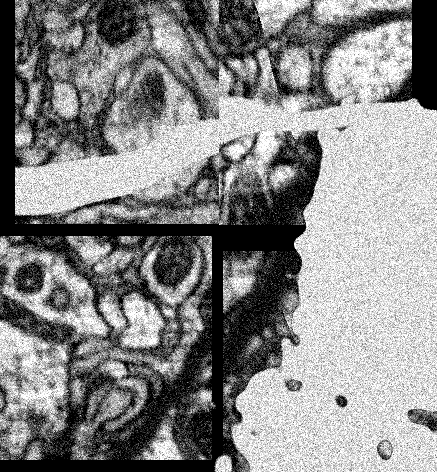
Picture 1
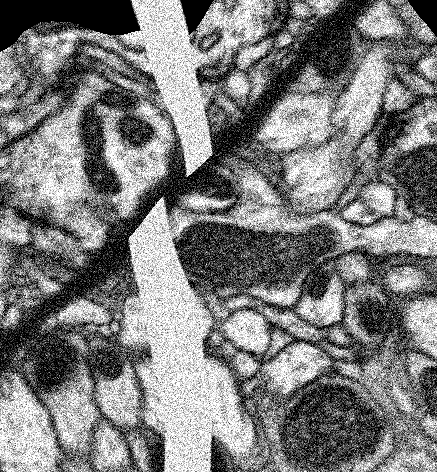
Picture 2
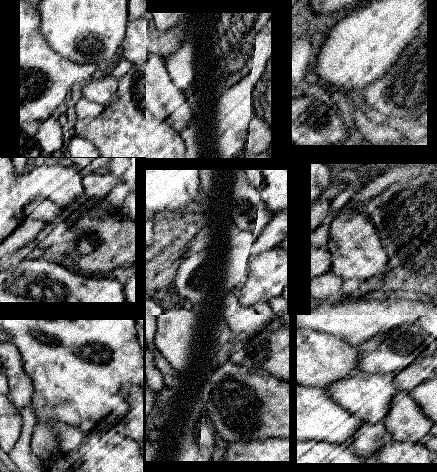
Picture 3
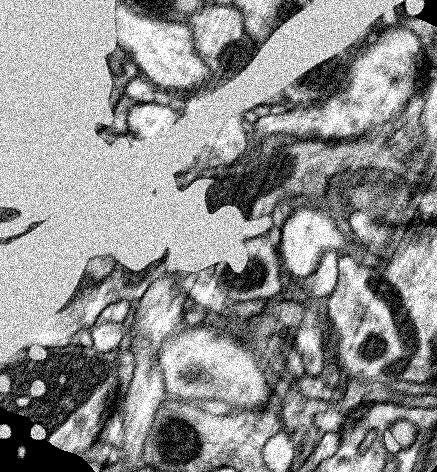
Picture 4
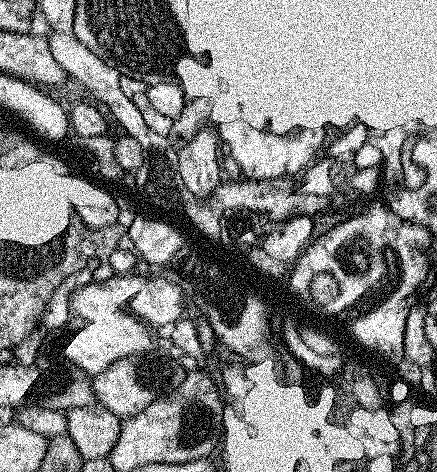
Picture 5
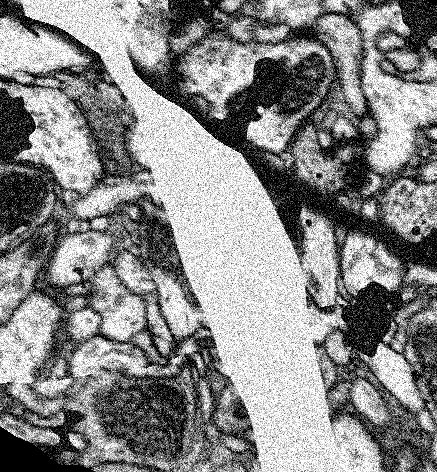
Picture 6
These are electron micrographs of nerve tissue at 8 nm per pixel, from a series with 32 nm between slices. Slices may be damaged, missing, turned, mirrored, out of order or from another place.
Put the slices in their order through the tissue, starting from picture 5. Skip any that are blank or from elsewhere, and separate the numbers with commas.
5, 1, 4, 2, 3, 6

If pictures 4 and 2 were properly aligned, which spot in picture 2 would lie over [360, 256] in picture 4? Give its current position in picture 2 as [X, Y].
[111, 213]

